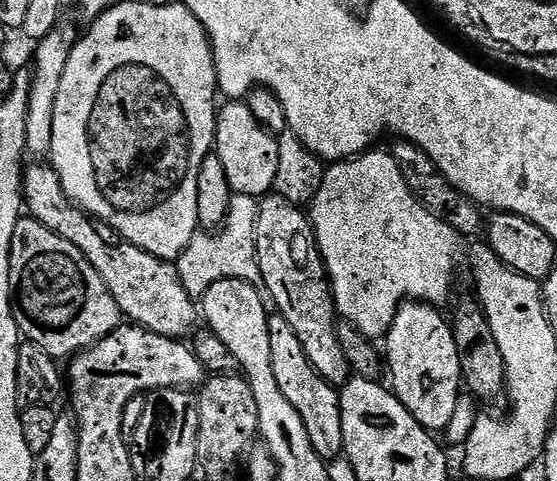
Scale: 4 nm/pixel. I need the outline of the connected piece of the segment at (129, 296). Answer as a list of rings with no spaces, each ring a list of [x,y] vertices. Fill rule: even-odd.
[[[29,164],[22,178],[22,201],[27,212],[50,231],[62,235],[62,239],[74,243],[74,247],[78,247],[78,251],[86,255],[94,271],[102,275],[102,283],[106,283],[110,295],[114,295],[114,303],[118,303],[121,314],[131,324],[141,325],[143,329],[149,329],[163,337],[187,338],[187,333],[191,334],[197,328],[198,305],[186,291],[175,264],[142,251],[142,247],[127,243],[111,245],[100,234],[101,226],[68,198],[68,193],[51,164],[32,164],[36,165]]]

